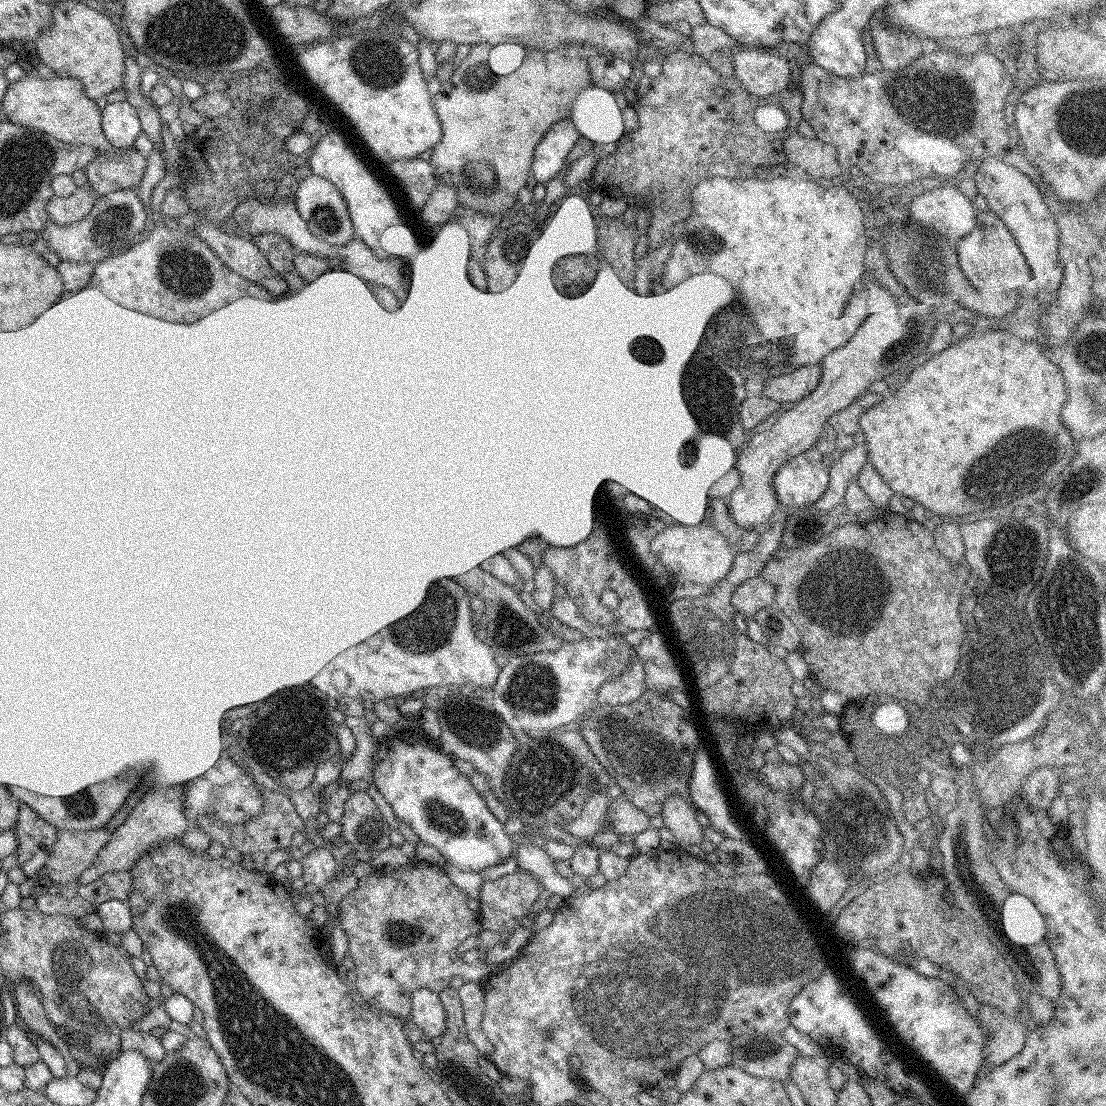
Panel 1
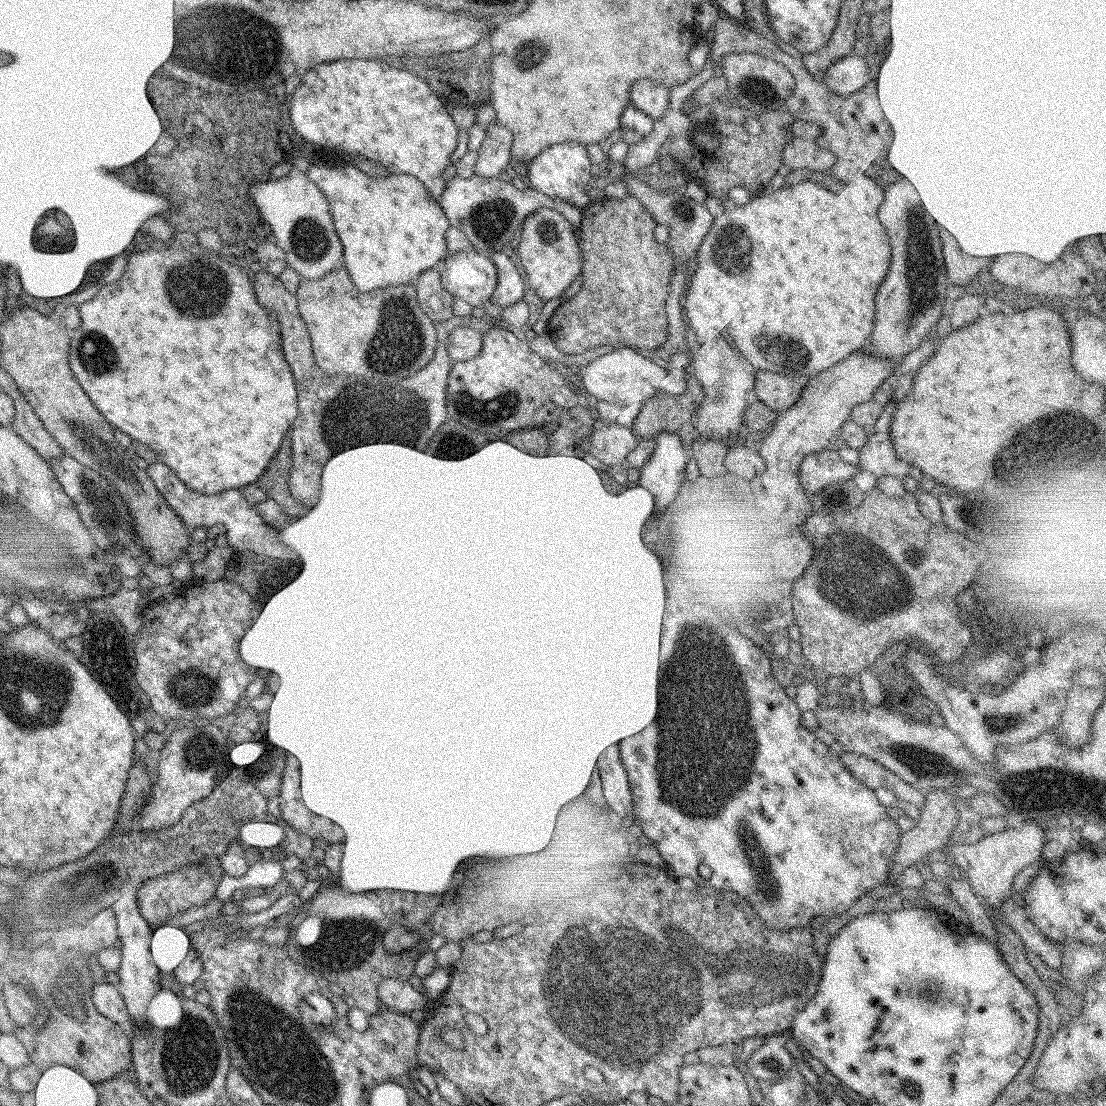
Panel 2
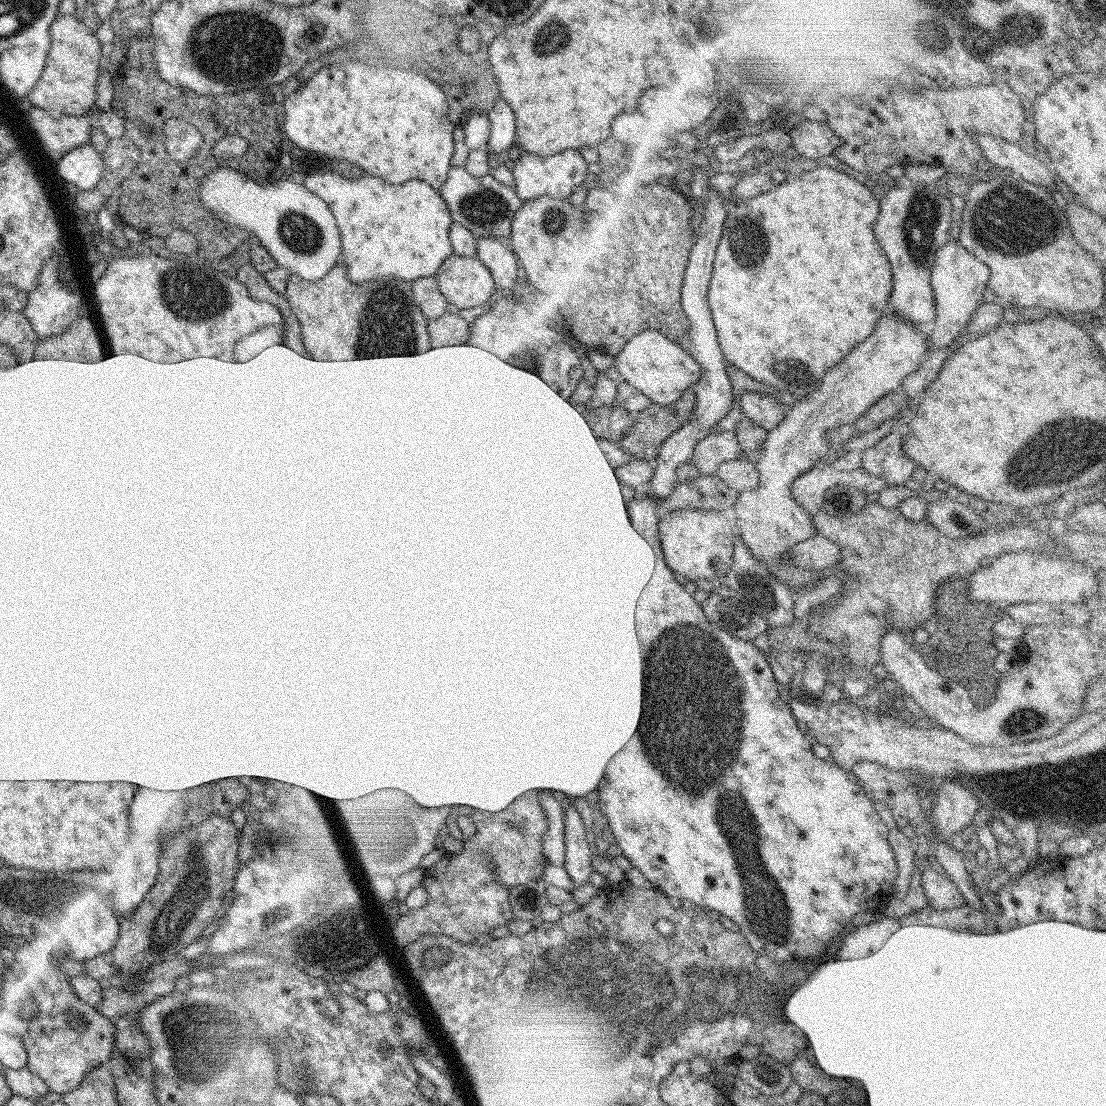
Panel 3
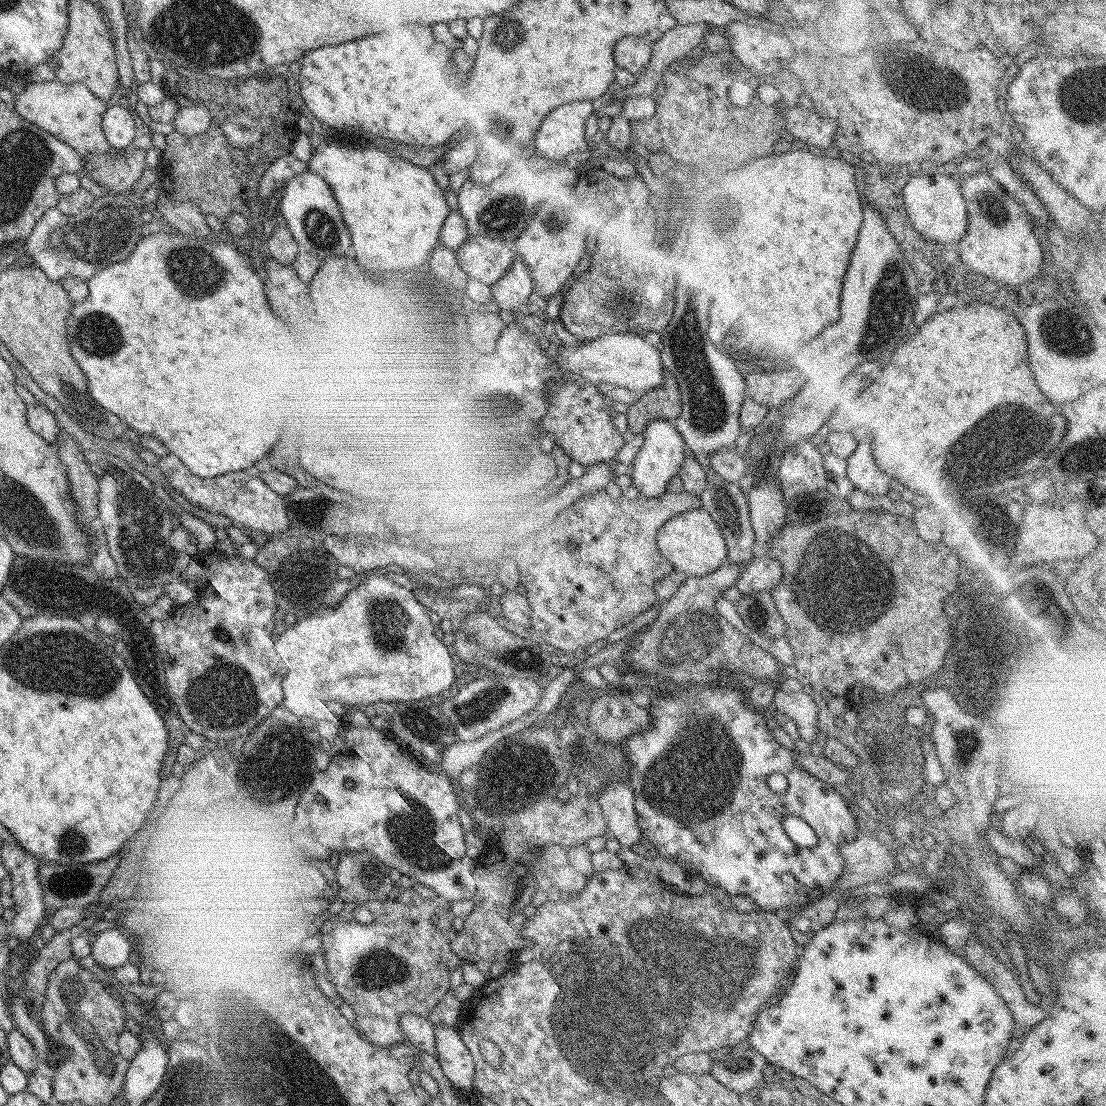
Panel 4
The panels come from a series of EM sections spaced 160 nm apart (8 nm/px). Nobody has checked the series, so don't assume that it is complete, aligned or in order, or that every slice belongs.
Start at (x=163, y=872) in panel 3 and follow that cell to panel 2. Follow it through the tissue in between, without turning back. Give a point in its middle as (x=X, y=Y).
(x=195, y=885)

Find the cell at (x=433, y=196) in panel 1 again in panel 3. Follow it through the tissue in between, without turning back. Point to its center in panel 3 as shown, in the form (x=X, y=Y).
(x=502, y=119)

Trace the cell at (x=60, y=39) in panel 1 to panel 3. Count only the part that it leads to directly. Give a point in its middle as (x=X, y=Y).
(x=67, y=88)

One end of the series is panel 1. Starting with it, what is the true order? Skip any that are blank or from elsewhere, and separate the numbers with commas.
1, 4, 2, 3

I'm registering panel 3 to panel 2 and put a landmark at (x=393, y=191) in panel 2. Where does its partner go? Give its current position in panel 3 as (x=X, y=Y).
(x=391, y=191)

